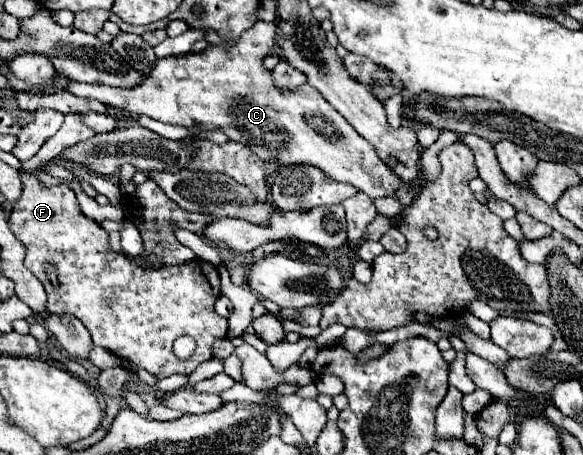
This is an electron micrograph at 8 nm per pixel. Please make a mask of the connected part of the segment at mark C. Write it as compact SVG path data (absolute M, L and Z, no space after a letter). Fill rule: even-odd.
M258 21L236 39L236 45L210 45L202 53L157 60L154 77L146 77L132 89L72 81L66 91L78 97L98 99L104 105L122 109L130 115L148 115L162 123L186 129L222 129L228 139L240 141L262 161L314 165L330 179L350 183L362 193L368 193L370 199L394 195L404 183L374 155L372 145L360 137L312 85L306 83L298 87L296 93L274 85L272 71L266 69L262 61L272 53L276 33L276 23Z

